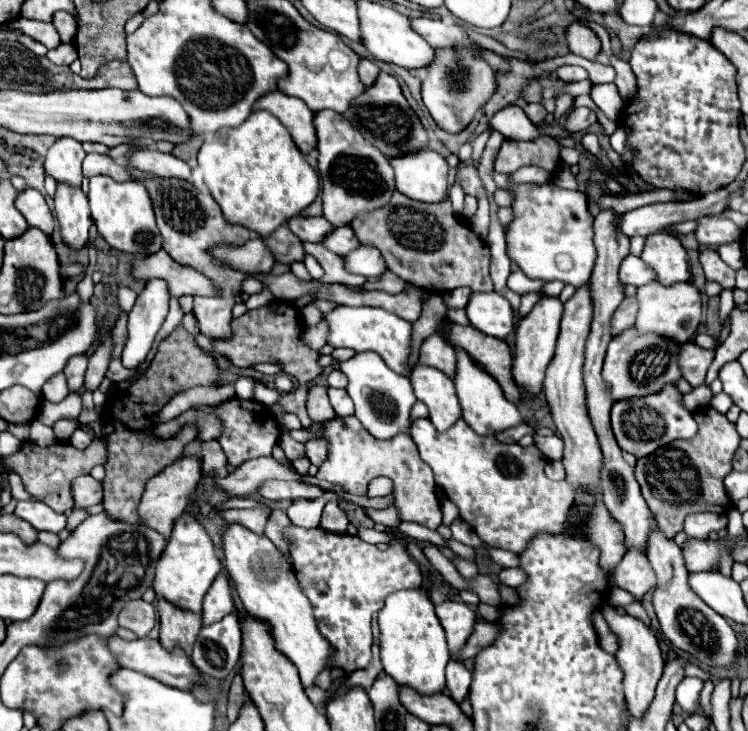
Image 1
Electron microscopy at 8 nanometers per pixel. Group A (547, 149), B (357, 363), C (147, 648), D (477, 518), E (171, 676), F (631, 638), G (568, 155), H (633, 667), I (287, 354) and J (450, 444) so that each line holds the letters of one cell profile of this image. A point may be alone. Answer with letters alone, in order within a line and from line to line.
A
B
C E
D J
F H
G
I

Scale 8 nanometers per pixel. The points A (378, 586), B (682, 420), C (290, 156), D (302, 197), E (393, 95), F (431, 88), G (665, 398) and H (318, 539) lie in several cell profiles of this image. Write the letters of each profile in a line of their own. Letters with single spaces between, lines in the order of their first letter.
A H
B G
C D
E
F

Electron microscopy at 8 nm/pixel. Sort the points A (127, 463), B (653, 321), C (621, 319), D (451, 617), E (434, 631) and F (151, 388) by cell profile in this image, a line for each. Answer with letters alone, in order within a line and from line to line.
A F
B
C
D
E

